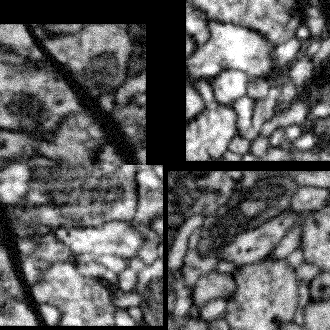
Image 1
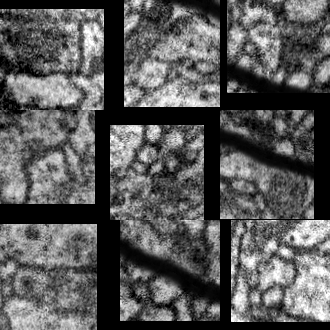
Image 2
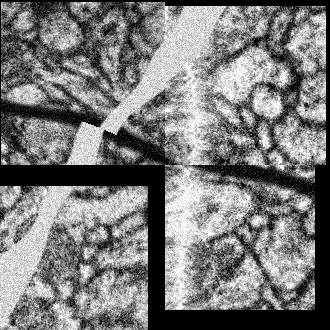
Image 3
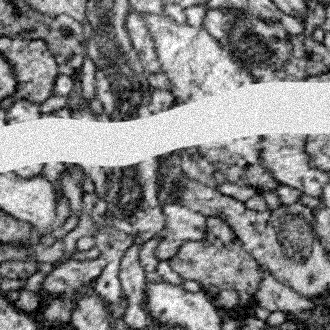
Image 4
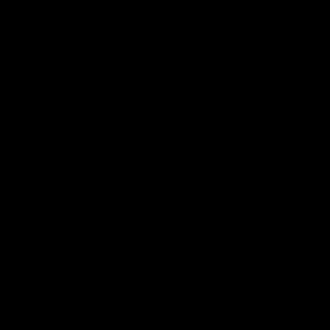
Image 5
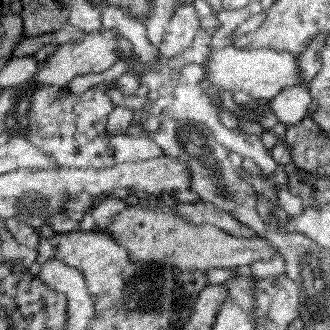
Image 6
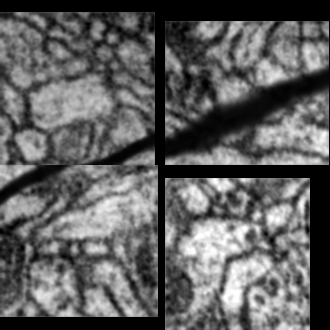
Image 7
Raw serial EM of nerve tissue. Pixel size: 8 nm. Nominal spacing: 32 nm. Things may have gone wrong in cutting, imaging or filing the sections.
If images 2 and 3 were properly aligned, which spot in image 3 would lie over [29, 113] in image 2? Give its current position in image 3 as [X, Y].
[109, 285]

